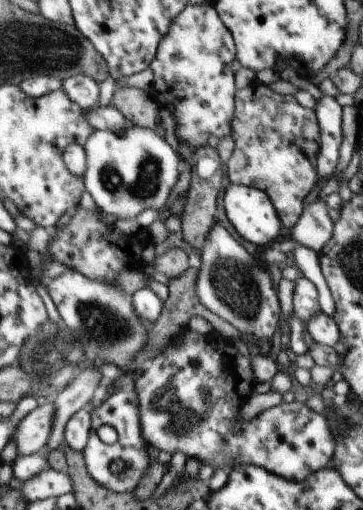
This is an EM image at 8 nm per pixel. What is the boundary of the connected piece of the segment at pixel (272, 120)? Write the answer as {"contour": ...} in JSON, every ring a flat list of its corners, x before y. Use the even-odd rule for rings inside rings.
{"contour":[[256,81,236,93,232,126,234,148,226,162,228,180,235,185,256,187,264,191,274,204,275,210,280,211,279,217,286,228,290,228,302,216,302,202,314,186,316,174,310,162,316,158,316,152,319,152,318,127,314,112,302,108,292,95,279,95],[305,145,308,146,307,151,303,149]]}

